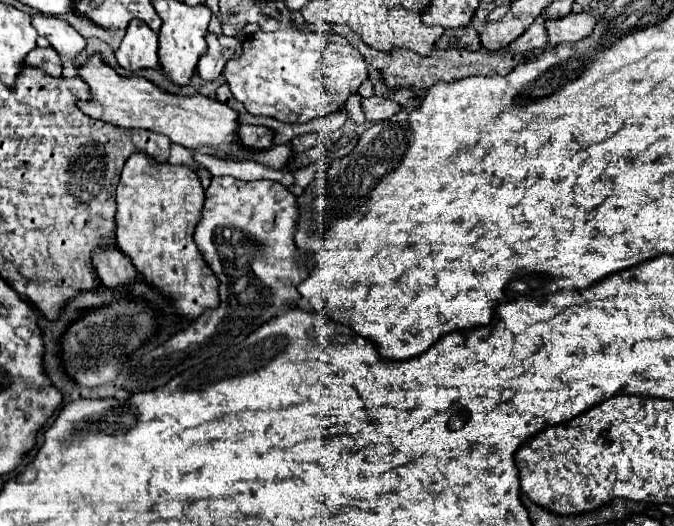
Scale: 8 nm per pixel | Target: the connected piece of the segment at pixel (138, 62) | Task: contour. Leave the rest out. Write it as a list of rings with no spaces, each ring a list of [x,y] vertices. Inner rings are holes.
[[[132,20],[126,36],[116,50],[118,66],[124,70],[142,70],[158,66],[158,34],[140,20]]]

